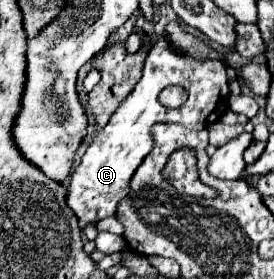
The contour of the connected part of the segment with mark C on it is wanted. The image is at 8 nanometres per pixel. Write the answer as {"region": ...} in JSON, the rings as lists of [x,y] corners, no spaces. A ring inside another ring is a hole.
{"region":[[[162,36],[154,46],[152,50],[148,52],[148,58],[146,58],[146,64],[144,64],[144,74],[140,78],[140,82],[136,84],[136,88],[132,90],[132,94],[126,96],[126,100],[118,106],[118,110],[112,114],[110,122],[104,126],[102,132],[96,134],[96,138],[92,140],[92,144],[88,146],[86,154],[82,156],[82,162],[78,164],[78,168],[74,170],[72,174],[72,182],[70,182],[70,192],[68,192],[68,206],[74,210],[74,214],[78,216],[78,222],[80,222],[80,228],[84,228],[88,222],[92,220],[102,220],[106,216],[114,216],[116,212],[116,206],[118,202],[128,194],[130,190],[130,178],[132,174],[136,172],[136,168],[142,164],[142,160],[146,158],[146,154],[152,150],[152,126],[156,124],[180,124],[188,130],[202,130],[202,128],[208,128],[210,124],[214,124],[216,120],[220,120],[220,116],[228,110],[228,96],[230,90],[228,90],[228,78],[226,78],[226,64],[222,60],[216,60],[216,58],[200,58],[196,60],[194,56],[188,56],[188,54],[182,54],[180,50],[176,50],[168,36]],[[170,84],[176,84],[176,86],[184,86],[186,90],[190,90],[188,94],[188,100],[184,102],[184,106],[180,108],[172,108],[168,110],[166,106],[160,104],[158,100],[158,94],[170,86]]]}

